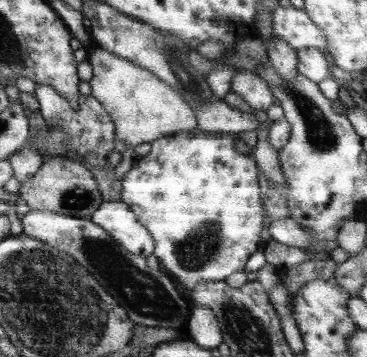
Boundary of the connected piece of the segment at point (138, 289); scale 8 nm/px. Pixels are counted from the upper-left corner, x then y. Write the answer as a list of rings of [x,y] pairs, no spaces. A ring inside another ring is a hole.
[[[29,210],[18,220],[22,233],[68,253],[78,264],[91,272],[107,289],[108,294],[115,297],[133,323],[174,330],[179,330],[179,325],[185,323],[189,309],[183,297],[173,287],[174,281],[171,281],[167,274],[163,275],[161,269],[149,269],[143,256],[128,252],[92,220],[77,219],[47,210]]]

